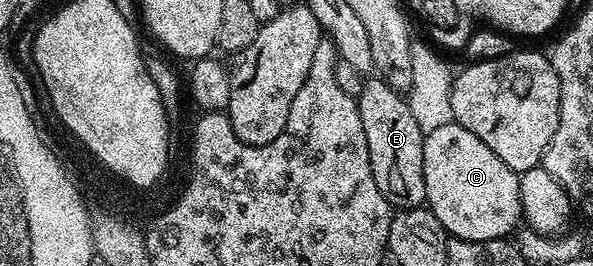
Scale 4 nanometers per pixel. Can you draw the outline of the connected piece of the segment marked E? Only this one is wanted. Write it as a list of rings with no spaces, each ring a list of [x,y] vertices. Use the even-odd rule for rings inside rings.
[[[375,77],[365,80],[356,102],[360,125],[364,125],[364,137],[368,141],[368,161],[372,165],[372,177],[376,177],[376,189],[384,193],[391,208],[423,206],[426,203],[424,136],[412,117],[412,109],[407,100],[385,79]]]

